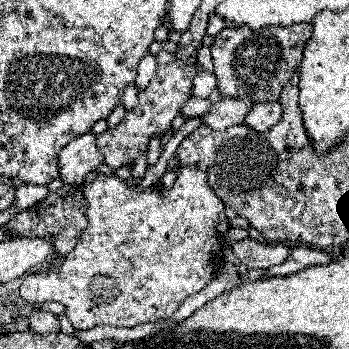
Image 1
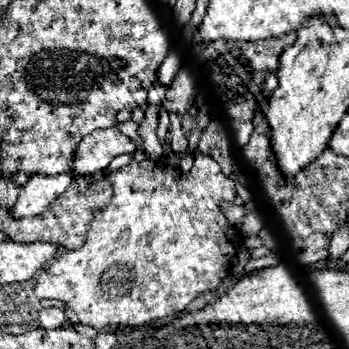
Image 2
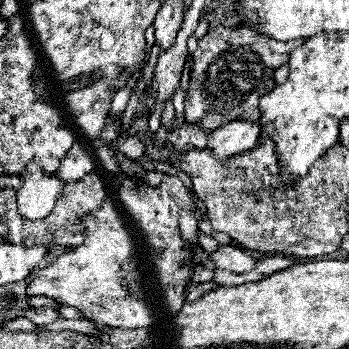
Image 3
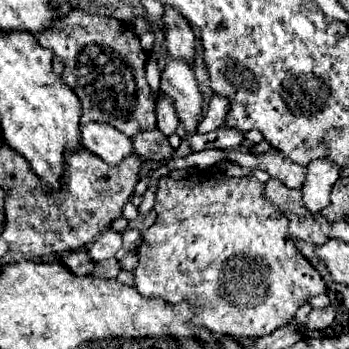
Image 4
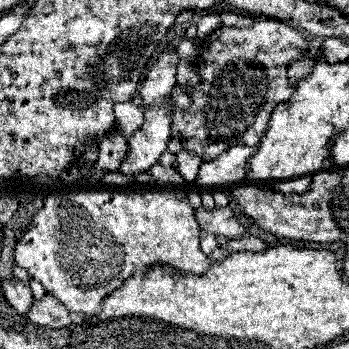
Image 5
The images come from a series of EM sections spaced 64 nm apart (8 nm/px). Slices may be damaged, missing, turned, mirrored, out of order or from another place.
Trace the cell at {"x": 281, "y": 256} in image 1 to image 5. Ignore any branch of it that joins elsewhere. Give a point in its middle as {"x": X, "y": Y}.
{"x": 221, "y": 221}

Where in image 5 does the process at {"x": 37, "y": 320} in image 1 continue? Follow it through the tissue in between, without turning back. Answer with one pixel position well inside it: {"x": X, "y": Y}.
{"x": 18, "y": 295}

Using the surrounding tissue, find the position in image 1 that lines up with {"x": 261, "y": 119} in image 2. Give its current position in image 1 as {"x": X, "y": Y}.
{"x": 287, "y": 109}

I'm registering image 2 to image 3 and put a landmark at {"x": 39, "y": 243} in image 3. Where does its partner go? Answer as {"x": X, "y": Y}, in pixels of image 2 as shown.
{"x": 40, "y": 240}

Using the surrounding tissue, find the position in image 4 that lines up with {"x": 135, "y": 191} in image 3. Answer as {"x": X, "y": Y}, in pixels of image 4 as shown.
{"x": 197, "y": 184}

